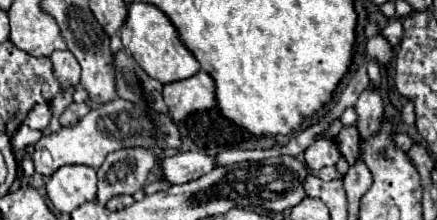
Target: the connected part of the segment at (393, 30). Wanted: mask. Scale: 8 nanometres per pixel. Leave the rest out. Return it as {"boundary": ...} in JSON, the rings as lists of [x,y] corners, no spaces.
{"boundary":[[[398,19],[390,21],[390,23],[388,23],[388,27],[384,27],[380,35],[390,43],[390,47],[392,47],[392,49],[396,49],[396,47],[400,45],[400,39],[402,39],[402,23],[400,23]]]}

